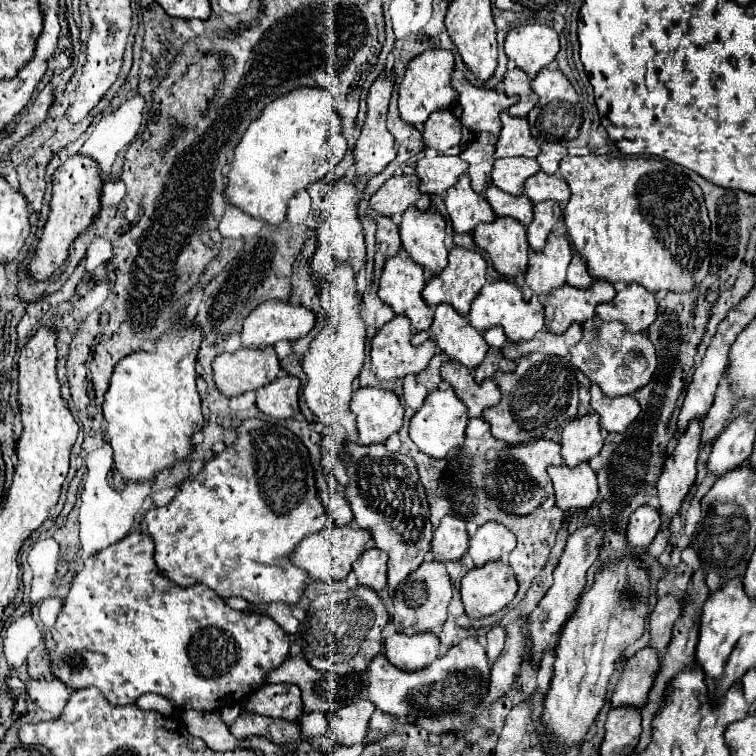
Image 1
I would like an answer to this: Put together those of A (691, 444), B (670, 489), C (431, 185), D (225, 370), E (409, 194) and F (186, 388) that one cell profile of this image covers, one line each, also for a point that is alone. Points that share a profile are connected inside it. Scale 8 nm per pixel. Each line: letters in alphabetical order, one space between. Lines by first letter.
A B
C
D
E
F

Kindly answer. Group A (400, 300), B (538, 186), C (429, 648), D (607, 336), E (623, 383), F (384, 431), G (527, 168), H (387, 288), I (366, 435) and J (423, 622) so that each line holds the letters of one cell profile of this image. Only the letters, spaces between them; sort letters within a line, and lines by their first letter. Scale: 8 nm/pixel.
A H
B
C
D E
F I
G
J

